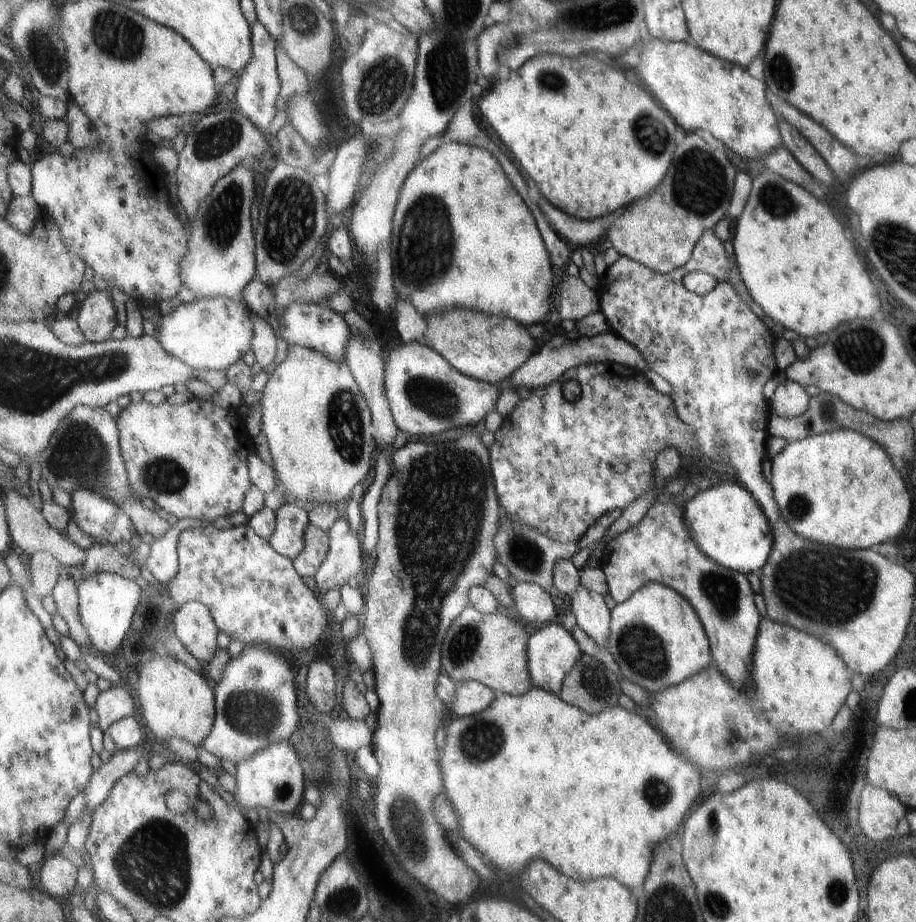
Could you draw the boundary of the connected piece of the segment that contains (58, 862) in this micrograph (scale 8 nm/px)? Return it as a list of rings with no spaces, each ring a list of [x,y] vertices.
[[[59,853],[45,859],[41,868],[41,882],[45,890],[54,896],[69,897],[78,885],[78,868]]]

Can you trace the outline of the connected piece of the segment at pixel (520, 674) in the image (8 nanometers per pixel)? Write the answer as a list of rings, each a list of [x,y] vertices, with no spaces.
[[[471,604],[447,634],[443,645],[444,671],[457,683],[480,681],[494,689],[497,694],[528,694],[535,686],[528,658],[528,642],[531,636],[520,621],[521,619],[503,609],[498,614],[486,615]]]

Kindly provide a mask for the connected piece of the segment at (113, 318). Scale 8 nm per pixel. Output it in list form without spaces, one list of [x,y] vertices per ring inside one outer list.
[[[110,290],[89,293],[75,315],[88,342],[94,344],[111,341],[112,332],[118,328],[118,308]]]

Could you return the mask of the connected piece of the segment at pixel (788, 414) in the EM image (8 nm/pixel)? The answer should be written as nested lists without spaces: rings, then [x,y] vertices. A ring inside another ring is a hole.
[[[786,379],[778,385],[769,403],[772,408],[770,415],[788,420],[808,410],[810,396],[801,384]]]

